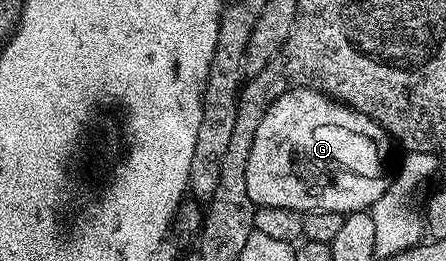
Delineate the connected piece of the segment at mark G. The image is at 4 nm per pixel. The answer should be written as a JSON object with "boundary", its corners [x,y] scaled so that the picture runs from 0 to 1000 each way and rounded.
{"boundary":[[[655,337],[643,345],[585,444],[558,613],[545,670],[558,766],[574,793],[657,797],[673,812],[726,805],[783,824],[803,805],[830,808],[845,766],[872,720],[872,667],[859,640],[859,590],[850,579],[850,525],[861,525],[857,483],[818,444],[771,406],[769,395],[735,375],[717,345]]]}

